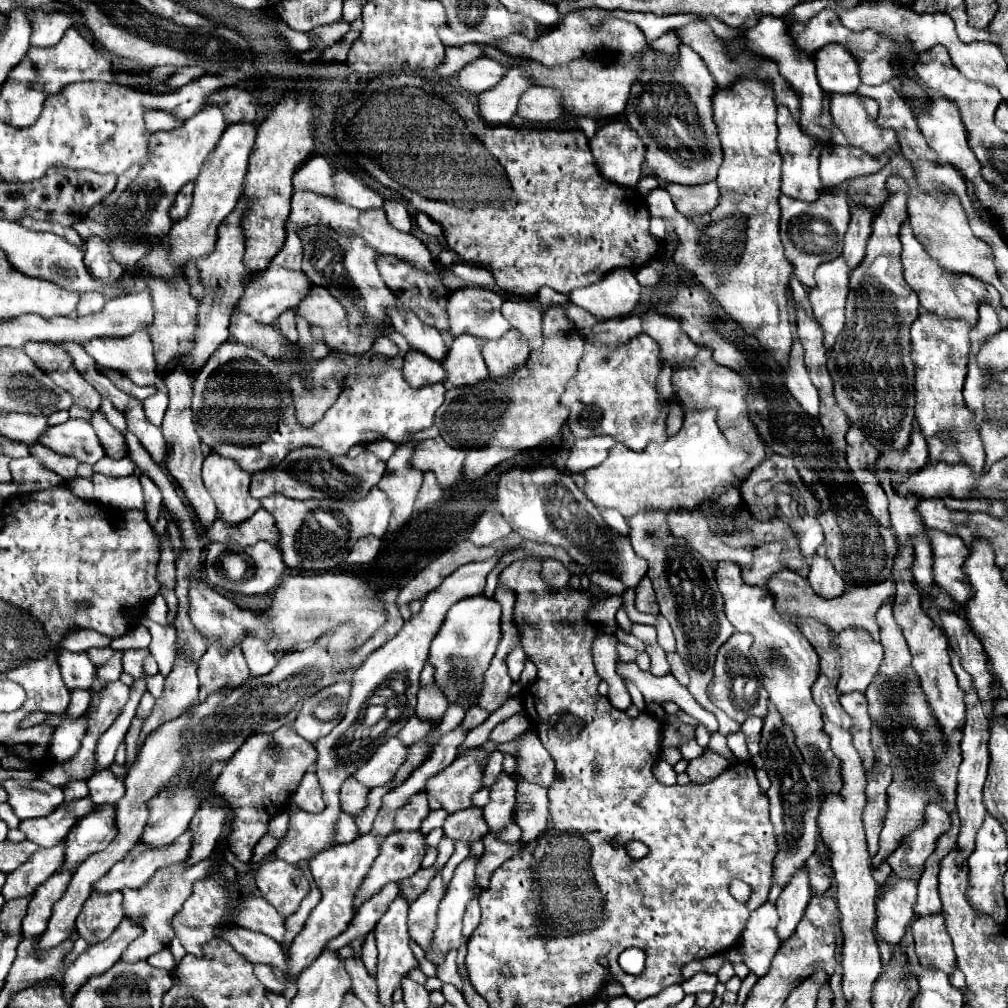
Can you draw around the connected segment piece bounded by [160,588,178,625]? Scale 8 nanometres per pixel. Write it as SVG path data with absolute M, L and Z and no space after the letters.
M161 588L160 592L165 598L168 607L167 624L172 625L177 616L178 600L174 589Z

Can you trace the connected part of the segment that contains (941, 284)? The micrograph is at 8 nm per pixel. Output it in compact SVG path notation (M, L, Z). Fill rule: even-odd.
M904 224L900 242L904 248L902 250L904 278L906 278L908 286L918 294L920 306L932 314L946 316L946 318L960 318L960 320L966 320L970 326L976 326L976 306L980 306L980 300L988 298L986 284L968 274L954 274L954 272L948 272L946 268L938 266L938 262L932 260L928 256L928 252L924 250L924 246L916 240L910 224Z

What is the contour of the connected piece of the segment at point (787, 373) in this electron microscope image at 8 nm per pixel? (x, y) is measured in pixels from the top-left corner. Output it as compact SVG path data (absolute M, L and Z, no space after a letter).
M794 342L794 346L792 346L790 364L784 370L784 378L786 378L786 388L798 400L798 404L808 412L808 416L812 416L812 420L818 420L820 396L818 396L818 390L812 384L812 380L808 376L808 370L804 366L802 344L800 342Z

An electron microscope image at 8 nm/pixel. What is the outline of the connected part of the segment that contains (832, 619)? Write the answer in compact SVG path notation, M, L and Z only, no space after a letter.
M780 570L780 572L772 574L768 578L768 586L766 588L774 594L776 608L786 618L816 618L818 622L824 622L836 634L842 632L842 630L846 630L846 628L864 628L864 630L868 630L872 634L874 640L880 640L880 636L878 636L880 628L876 624L876 612L896 592L894 582L886 580L886 582L874 584L874 586L846 588L846 592L842 596L832 598L832 600L826 600L826 598L820 598L812 590L812 586L800 574L792 572L792 570Z

